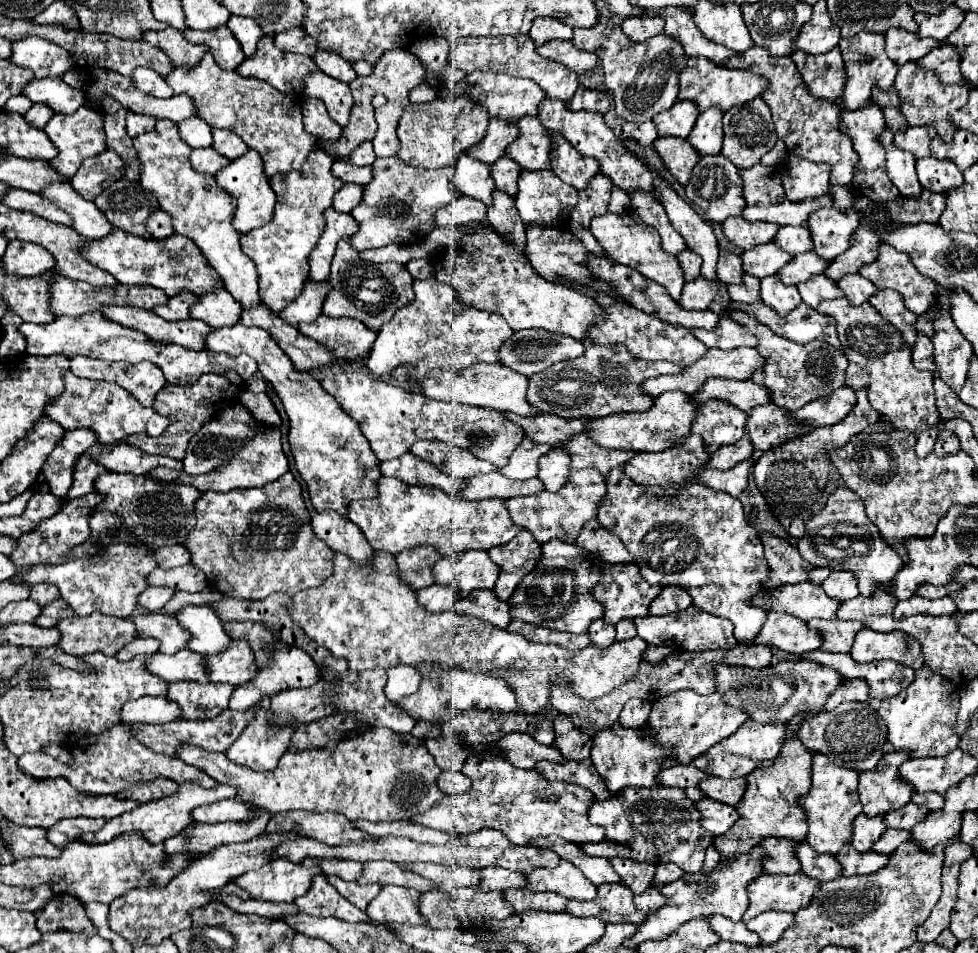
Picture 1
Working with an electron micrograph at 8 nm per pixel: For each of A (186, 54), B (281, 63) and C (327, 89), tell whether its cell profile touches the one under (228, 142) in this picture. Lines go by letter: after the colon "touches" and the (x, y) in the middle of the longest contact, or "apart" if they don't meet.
A: apart
B: apart
C: apart

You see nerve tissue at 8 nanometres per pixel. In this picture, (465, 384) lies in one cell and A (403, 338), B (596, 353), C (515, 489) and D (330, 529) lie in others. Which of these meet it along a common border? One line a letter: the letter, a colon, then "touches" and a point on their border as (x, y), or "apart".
A: touches (459, 369)
B: touches (530, 402)
C: apart
D: apart

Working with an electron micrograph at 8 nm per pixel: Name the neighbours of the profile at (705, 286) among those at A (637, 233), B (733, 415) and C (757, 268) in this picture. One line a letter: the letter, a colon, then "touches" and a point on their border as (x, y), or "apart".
A: touches (681, 291)
B: apart
C: apart

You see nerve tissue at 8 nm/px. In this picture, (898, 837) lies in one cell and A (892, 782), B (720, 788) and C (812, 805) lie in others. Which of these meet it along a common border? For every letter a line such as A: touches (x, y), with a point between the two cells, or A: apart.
A: apart
B: apart
C: apart

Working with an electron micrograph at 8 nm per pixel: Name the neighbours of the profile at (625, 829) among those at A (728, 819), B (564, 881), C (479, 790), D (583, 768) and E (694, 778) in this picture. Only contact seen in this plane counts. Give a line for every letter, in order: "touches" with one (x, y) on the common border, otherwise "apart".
A: touches (700, 821)
B: apart
C: touches (593, 823)
D: touches (604, 799)
E: touches (681, 790)

